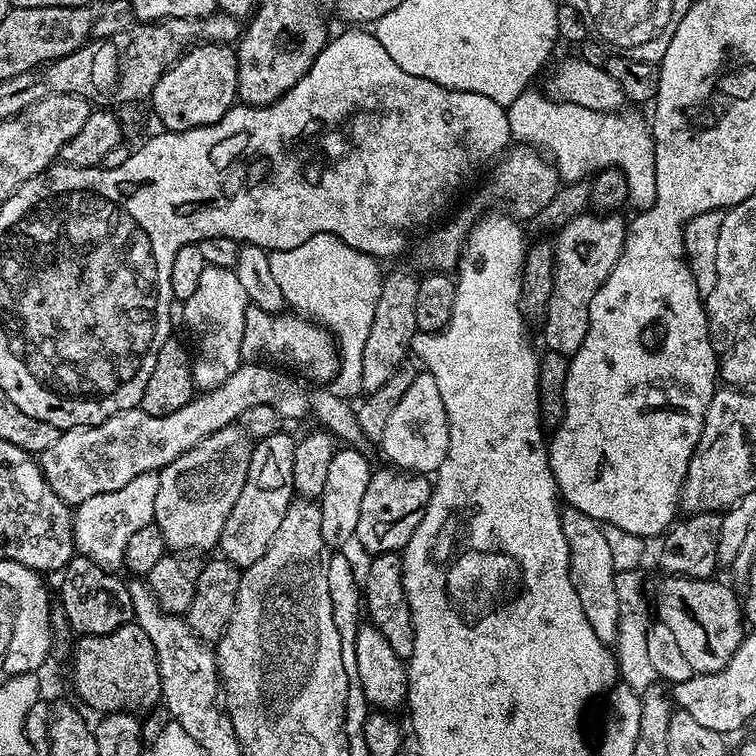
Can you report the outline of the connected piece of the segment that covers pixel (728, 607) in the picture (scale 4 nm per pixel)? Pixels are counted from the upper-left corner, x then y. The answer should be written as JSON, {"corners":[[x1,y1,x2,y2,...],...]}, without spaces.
{"corners":[[667,574,661,577,656,584,655,619,670,626,693,673,722,670,730,658,734,657,734,652,746,635,746,617,742,611,741,599,726,585,719,584,719,579,716,578,695,580]]}

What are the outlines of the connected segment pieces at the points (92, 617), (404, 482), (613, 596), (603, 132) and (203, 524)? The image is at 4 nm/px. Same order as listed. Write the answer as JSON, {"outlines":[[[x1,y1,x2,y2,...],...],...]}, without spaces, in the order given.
{"outlines":[[[76,554,73,555,68,567,63,569,62,577,64,581,60,584,60,600,58,596,58,604,64,607,62,616,66,621,67,627,73,628,76,634,80,636,101,636,102,634,110,634,114,630,118,630,123,624,133,623,132,615,132,599,128,593,128,585,119,575,102,570,102,566,98,566,90,558]],[[392,466,373,471,370,486,366,486,366,495,358,510,358,526,354,537,355,543,361,544,368,554,382,552,400,552,410,542,410,534,418,530,422,514,430,502,433,481,424,474,413,474,397,470]],[[570,507,563,509,560,521,562,534,566,534,566,546,570,550,570,574,574,590,578,590,578,598,582,598,582,611,586,613,590,626,594,626,594,634,598,634,601,642,615,645,619,634,619,598,615,590,618,571,609,544,606,543,603,527,599,520]],[[529,90,518,94,518,98,514,98,514,102,508,107,508,121,510,122,513,141,524,146,545,144,552,151,553,157,551,156,551,159,554,161,556,175,564,184,573,184,578,180,583,180,589,174,595,174,602,168,617,168,622,170,622,174,626,176,629,201,655,201,658,157,652,141,650,124,645,117,643,120,640,116,622,116,623,114,619,111,588,110,583,106,572,105,570,102,554,100,543,91,540,92]],[[228,424,160,469,154,522,173,553,200,554,196,552,219,545,222,526,226,526,226,518,230,518,230,510,234,510,234,502,238,502,238,494,242,494,253,443,247,427]]]}

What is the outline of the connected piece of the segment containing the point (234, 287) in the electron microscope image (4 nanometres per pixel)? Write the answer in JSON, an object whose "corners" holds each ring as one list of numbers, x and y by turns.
{"corners":[[206,266,198,274,198,286,194,294,183,301,184,320,196,339,196,352,192,356,192,383,197,389,216,388,242,363,242,330,249,302,246,289,238,283,238,274,230,268]]}

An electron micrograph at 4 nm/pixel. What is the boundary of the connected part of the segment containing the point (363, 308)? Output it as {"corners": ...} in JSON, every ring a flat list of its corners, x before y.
{"corners":[[329,232,314,234,314,238,306,238,302,246,273,251,270,255,270,271,278,281,278,290,282,290,285,305,327,329,335,340,340,369,330,388,345,398,359,397,364,389,362,350,370,326,374,326,374,309,378,306,378,294,382,294,385,277,376,264,379,264,377,257,346,246,346,242]]}

